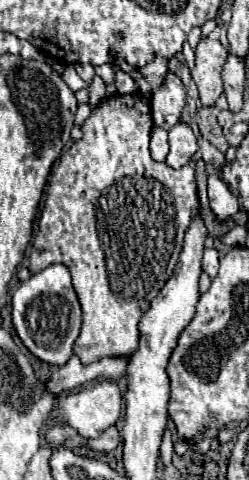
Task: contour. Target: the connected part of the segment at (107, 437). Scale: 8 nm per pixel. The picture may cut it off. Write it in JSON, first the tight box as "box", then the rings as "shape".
{"box":[88,427,120,453],"shape":[[[108,427],[98,439],[88,439],[88,445],[94,449],[94,451],[102,451],[102,453],[110,453],[118,447],[120,443],[120,433],[116,427]]]}

